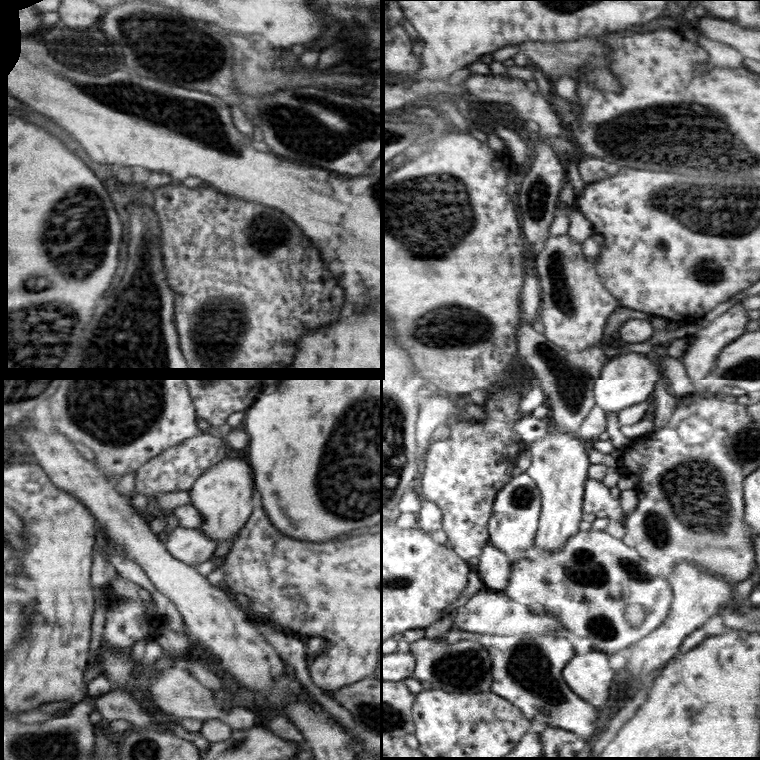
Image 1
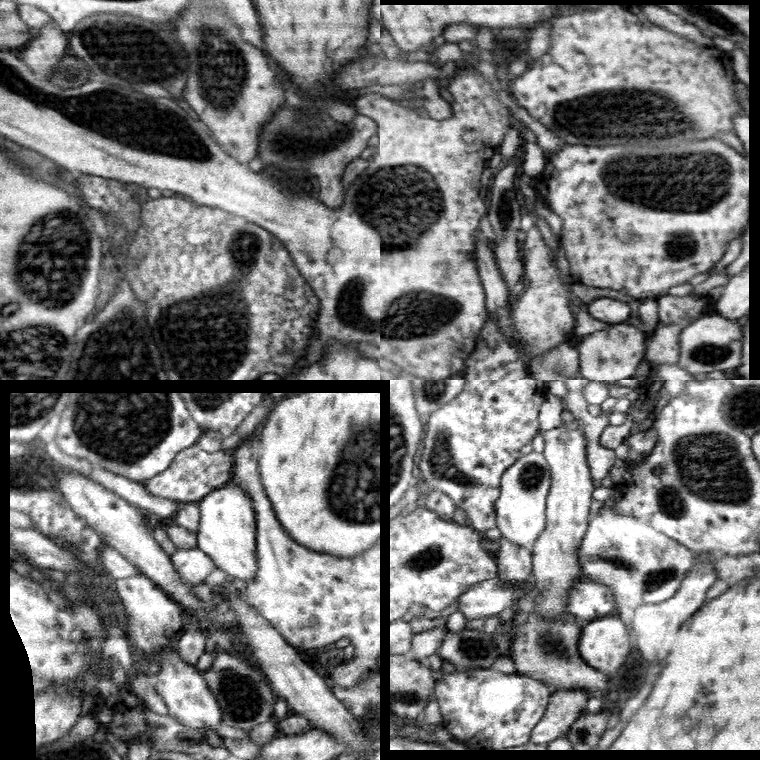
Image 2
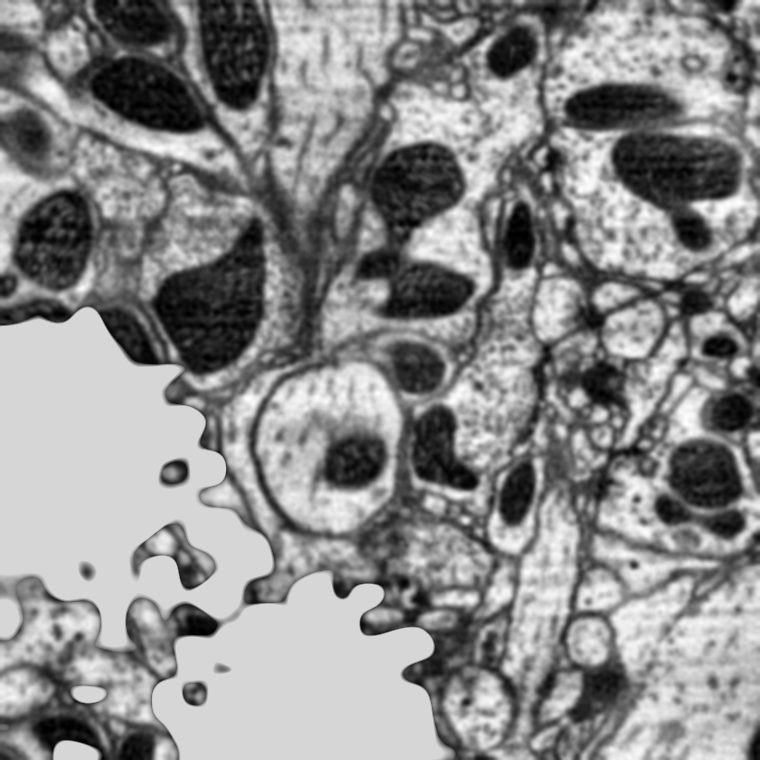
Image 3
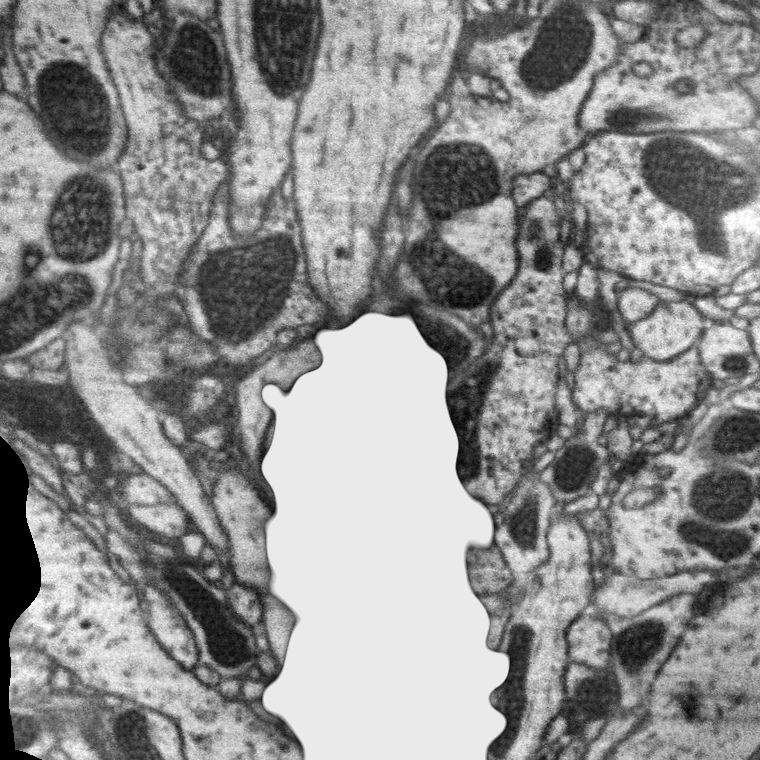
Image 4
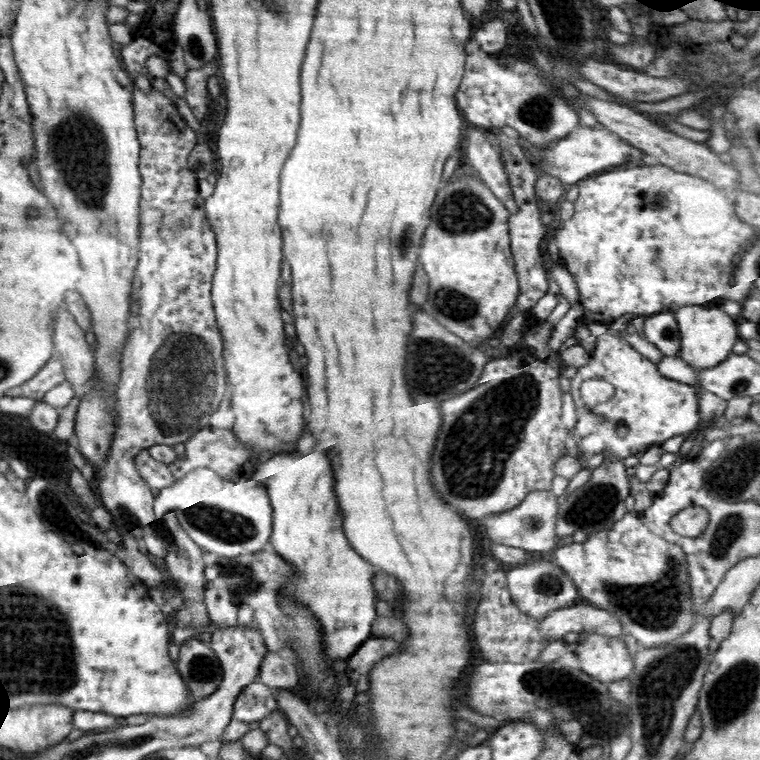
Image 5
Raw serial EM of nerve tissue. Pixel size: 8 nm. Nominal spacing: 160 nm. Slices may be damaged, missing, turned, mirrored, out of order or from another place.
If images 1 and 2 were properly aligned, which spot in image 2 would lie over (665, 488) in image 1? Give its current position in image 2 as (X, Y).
(672, 454)

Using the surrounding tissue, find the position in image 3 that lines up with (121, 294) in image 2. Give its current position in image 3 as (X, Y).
(128, 266)

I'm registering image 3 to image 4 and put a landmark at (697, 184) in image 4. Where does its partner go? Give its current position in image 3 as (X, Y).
(659, 171)

